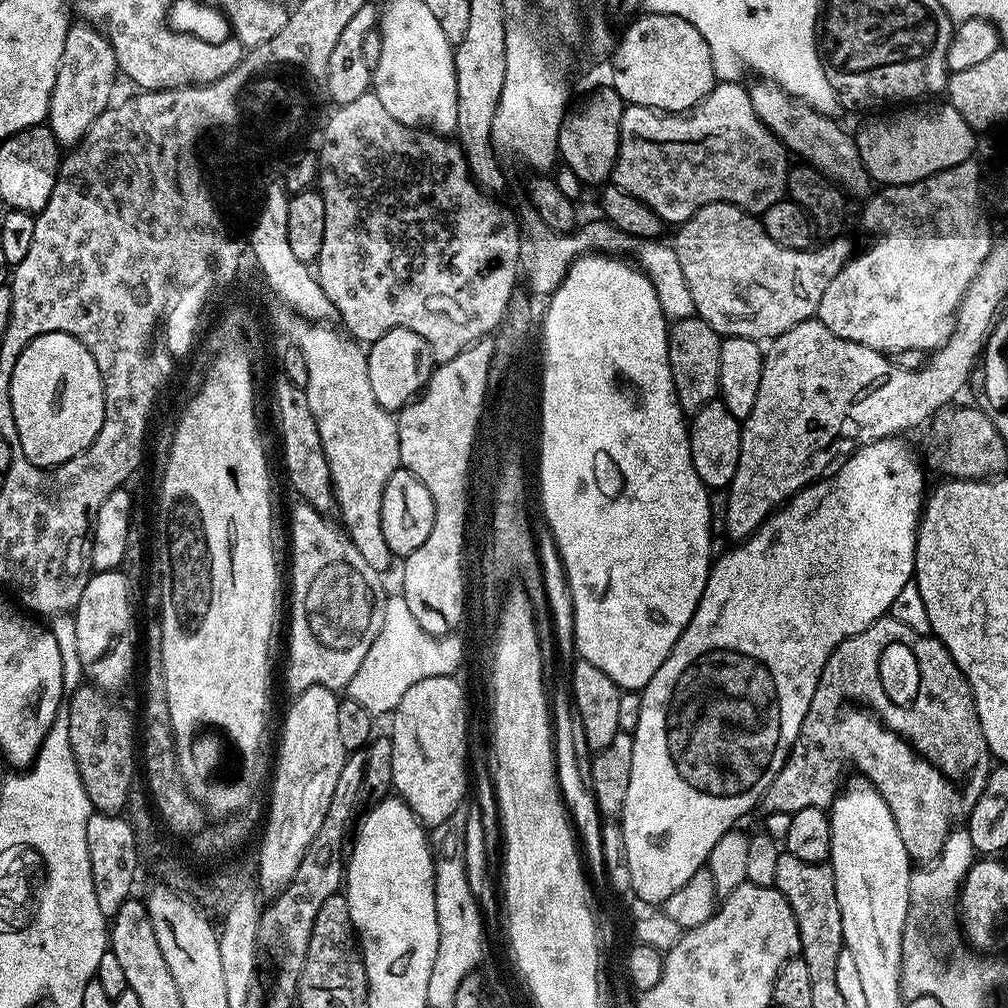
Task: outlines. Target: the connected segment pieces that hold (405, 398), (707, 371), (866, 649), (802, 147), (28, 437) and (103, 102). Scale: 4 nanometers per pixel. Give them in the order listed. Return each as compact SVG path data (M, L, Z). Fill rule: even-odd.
M395 328L382 334L382 338L371 341L366 355L370 390L374 390L378 406L393 414L399 413L400 409L417 399L432 376L434 367L432 351L426 338L422 338L422 334L414 334L414 330Z
M692 315L685 320L675 321L668 329L668 357L670 358L670 374L674 378L674 390L680 403L680 409L686 414L697 412L711 400L720 395L720 333L715 332L710 325L699 316Z
M891 618L876 620L869 628L862 630L862 634L854 634L843 640L834 650L834 654L830 654L830 658L822 670L820 681L814 690L814 698L810 698L810 710L806 710L806 718L802 718L798 738L792 749L789 750L782 770L776 775L774 782L770 782L770 786L764 792L762 797L763 811L765 813L787 812L791 814L807 808L831 809L832 801L836 799L838 789L841 787L840 775L844 772L844 760L849 760L860 771L857 773L867 780L871 787L880 792L886 806L890 806L890 814L894 814L894 822L898 826L898 834L902 834L902 846L906 846L908 857L914 862L920 862L920 860L935 861L944 848L946 838L954 831L955 824L952 823L955 820L963 821L974 810L974 802L978 802L978 798L988 781L988 773L994 767L994 757L988 751L986 738L982 734L982 726L978 722L976 700L972 697L972 687L968 685L968 680L954 662L952 655L946 650L942 641L931 634L927 636L918 634L914 630L910 630L910 626L902 626L902 622ZM848 700L861 700L866 707L872 708L872 712L856 712L853 714L852 720L856 725L852 728L852 736L848 736Z
M760 78L755 82L757 83L756 85L751 85L751 87L748 88L748 97L754 106L754 114L758 114L760 121L784 143L789 153L791 153L793 157L801 156L801 158L804 159L801 161L803 161L805 165L811 166L815 168L817 172L822 173L824 177L831 180L837 188L843 190L849 197L864 195L864 197L867 197L870 192L870 187L868 188L868 184L870 185L870 177L866 166L862 162L862 154L856 145L855 135L853 135L851 131L848 133L847 130L839 124L839 119L824 116L820 112L816 112L810 106L803 104L798 98L794 98L790 94L783 92L774 81Z
M43 332L15 360L10 398L21 454L41 469L54 469L84 452L105 421L105 392L93 355L65 332Z
M69 23L66 46L62 46L62 62L58 66L54 94L50 94L50 110L46 121L46 127L54 134L57 144L79 144L94 121L113 103L112 87L116 84L116 76L116 55L108 39L92 24Z

